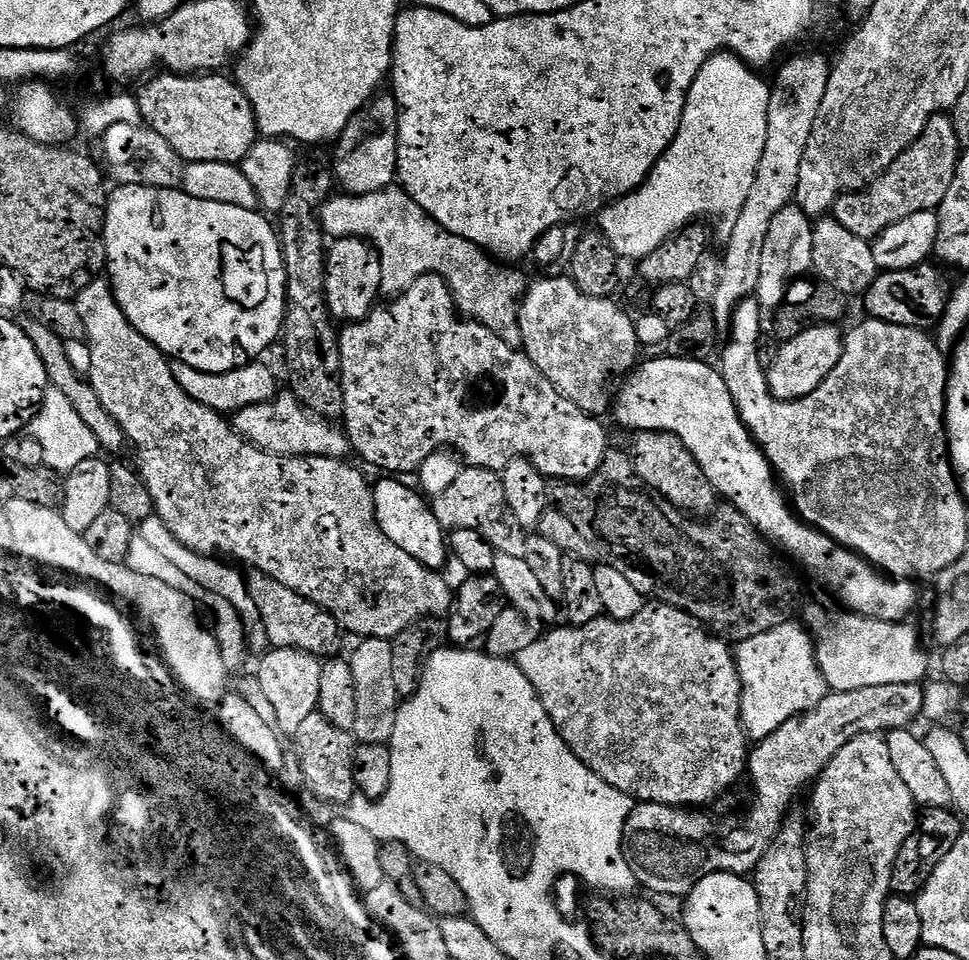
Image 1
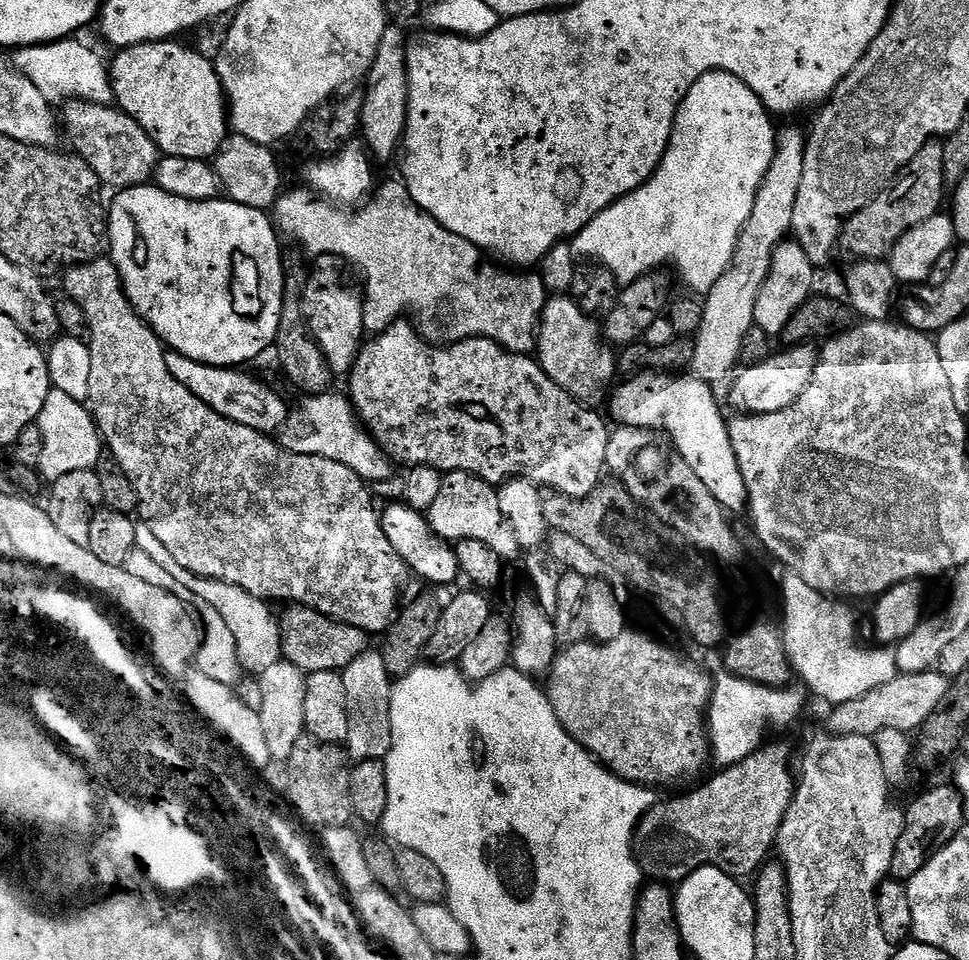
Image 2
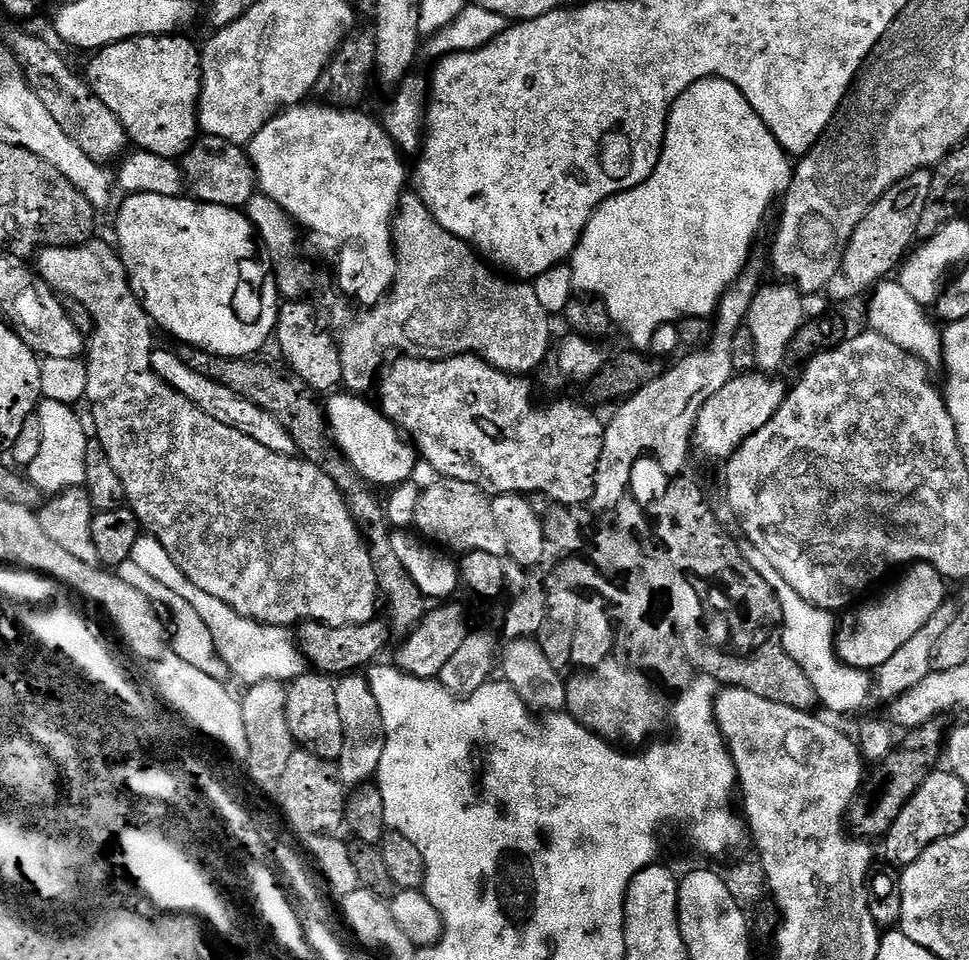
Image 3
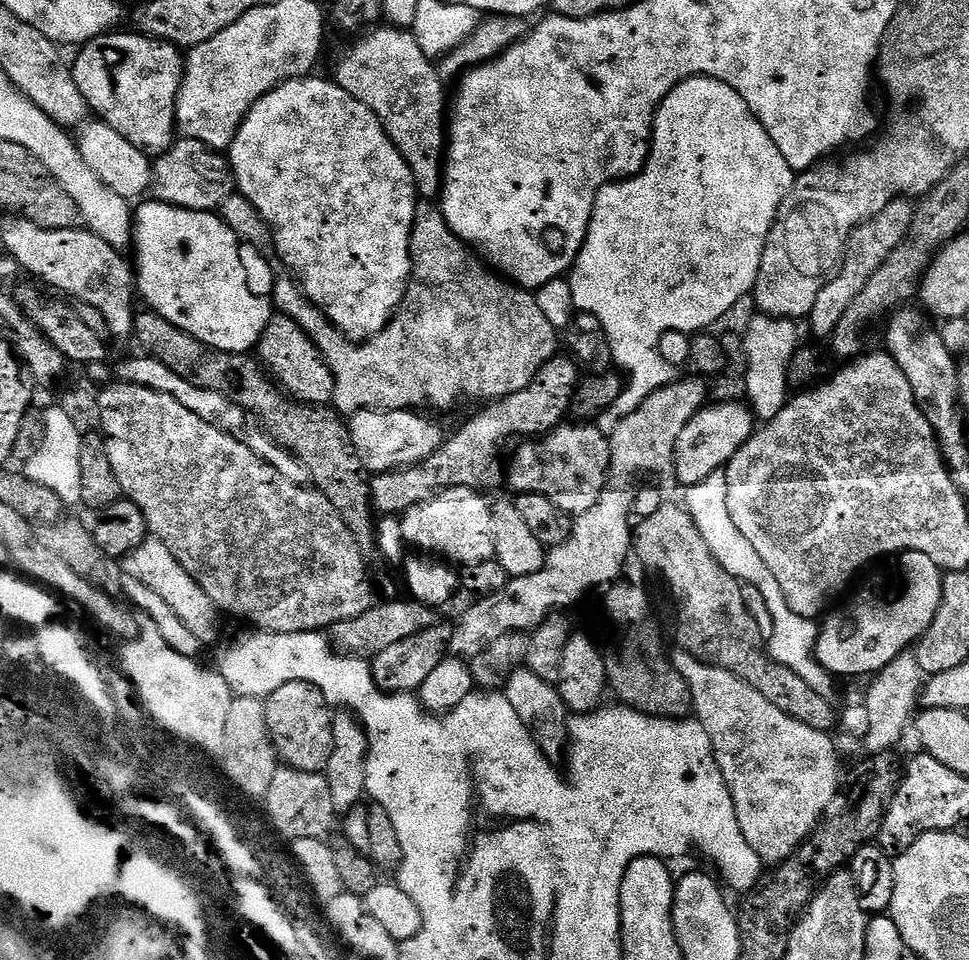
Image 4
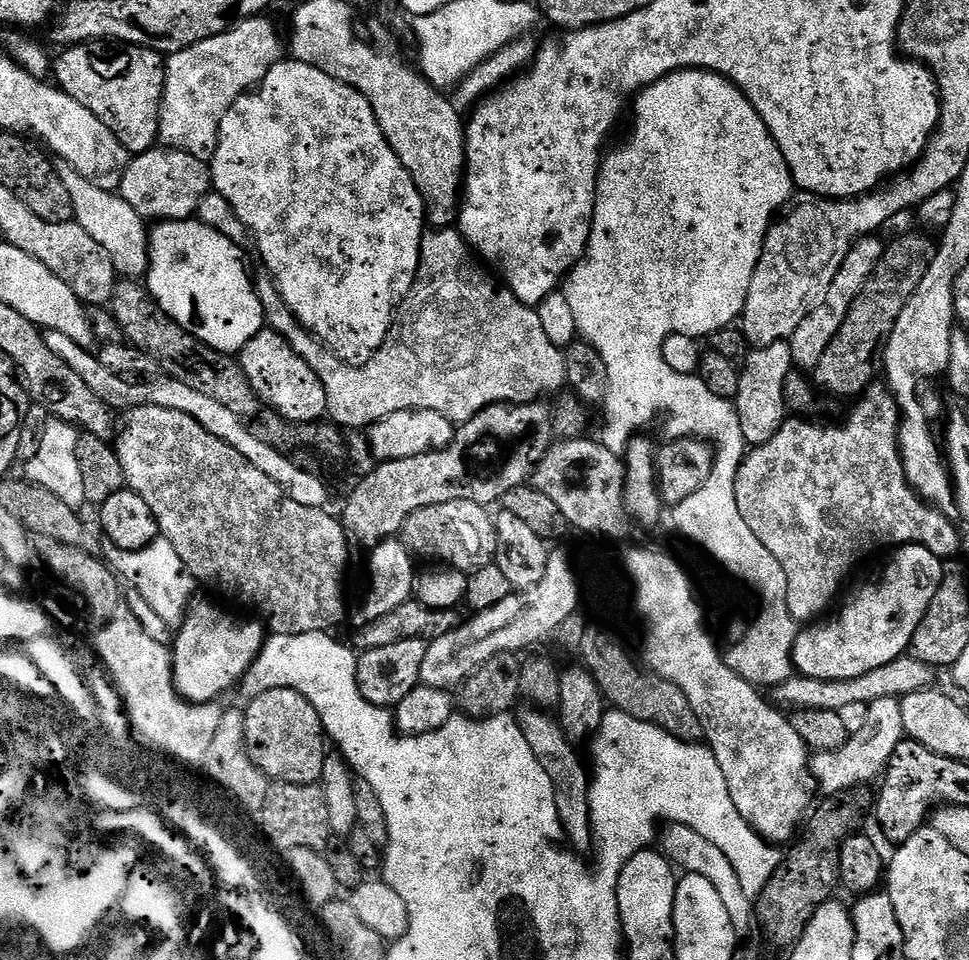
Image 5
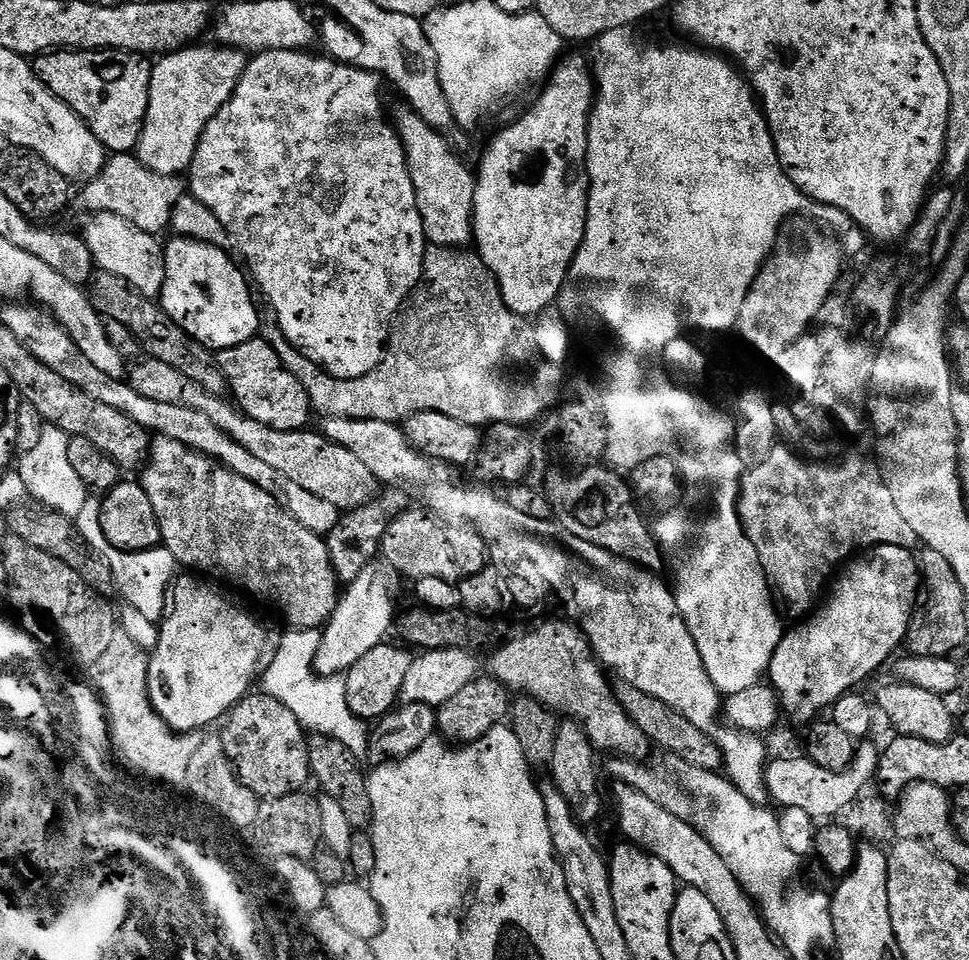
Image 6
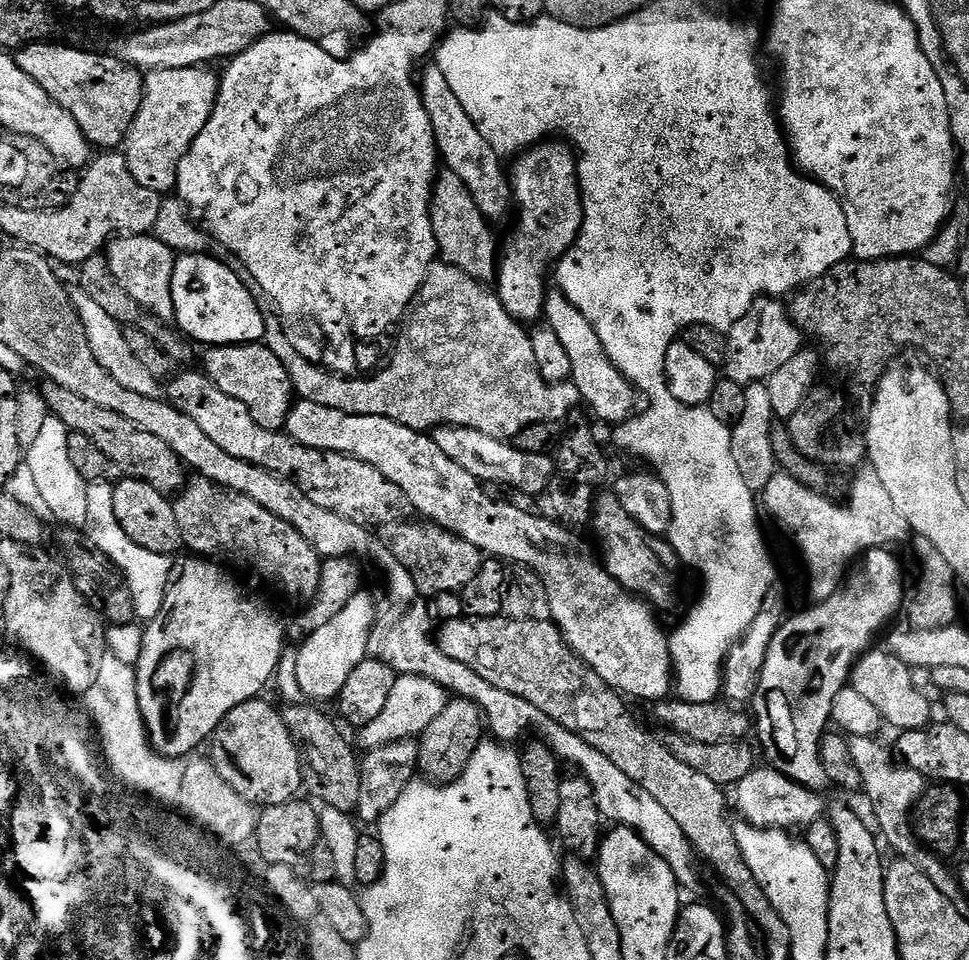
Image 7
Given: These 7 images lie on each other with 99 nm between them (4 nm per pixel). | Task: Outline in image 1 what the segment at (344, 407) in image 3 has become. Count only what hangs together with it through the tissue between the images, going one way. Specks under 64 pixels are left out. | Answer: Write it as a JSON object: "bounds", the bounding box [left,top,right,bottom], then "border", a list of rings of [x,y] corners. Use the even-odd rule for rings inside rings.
{"bounds":[230,390,352,460],"border":[[[290,390],[281,391],[261,404],[238,410],[231,417],[230,423],[243,440],[261,448],[266,454],[325,456],[331,460],[344,460],[352,452],[347,431],[339,423],[323,420],[321,416],[314,415],[309,408],[302,407]]]}

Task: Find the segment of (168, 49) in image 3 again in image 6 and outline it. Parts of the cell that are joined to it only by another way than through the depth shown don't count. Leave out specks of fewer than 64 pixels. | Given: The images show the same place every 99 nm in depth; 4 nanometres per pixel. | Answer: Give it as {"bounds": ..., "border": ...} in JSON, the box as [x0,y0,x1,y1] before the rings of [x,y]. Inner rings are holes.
{"bounds":[34,50,153,154],"border":[[[53,50],[34,60],[36,75],[49,90],[70,110],[77,112],[90,126],[104,148],[112,154],[128,154],[140,143],[140,135],[146,122],[146,110],[150,106],[150,78],[153,61],[139,52],[77,52],[75,50]]]}

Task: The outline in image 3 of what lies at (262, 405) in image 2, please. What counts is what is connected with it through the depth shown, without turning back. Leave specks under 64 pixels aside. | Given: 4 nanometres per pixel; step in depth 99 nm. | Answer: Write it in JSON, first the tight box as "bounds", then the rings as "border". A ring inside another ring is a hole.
{"bounds":[152,347,297,456],"border":[[[157,347],[152,354],[152,369],[158,374],[158,378],[162,378],[162,382],[178,390],[178,394],[190,398],[190,402],[197,404],[210,418],[218,418],[218,422],[226,426],[234,426],[234,430],[254,438],[254,442],[262,442],[266,450],[274,450],[278,454],[287,456],[297,455],[296,443],[294,438],[290,438],[290,430],[286,430],[286,426],[274,414],[262,410],[262,406],[242,398],[234,390],[206,378],[206,374],[198,374],[198,370],[190,370],[190,366],[186,366],[179,351],[167,352],[166,349]]]}

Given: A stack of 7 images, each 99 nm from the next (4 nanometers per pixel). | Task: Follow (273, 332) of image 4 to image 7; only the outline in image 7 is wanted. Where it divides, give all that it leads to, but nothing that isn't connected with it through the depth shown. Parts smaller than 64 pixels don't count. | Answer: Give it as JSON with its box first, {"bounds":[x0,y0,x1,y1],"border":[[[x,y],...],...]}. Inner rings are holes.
{"bounds":[202,342,294,432],"border":[[[263,342],[254,344],[214,344],[205,347],[203,352],[204,364],[202,364],[202,371],[212,379],[214,386],[218,386],[218,390],[222,390],[222,394],[230,394],[230,398],[236,398],[242,402],[258,426],[277,432],[287,425],[289,410],[292,409],[294,403],[292,379],[288,377],[286,366],[282,366],[280,359],[271,352],[267,344]]]}

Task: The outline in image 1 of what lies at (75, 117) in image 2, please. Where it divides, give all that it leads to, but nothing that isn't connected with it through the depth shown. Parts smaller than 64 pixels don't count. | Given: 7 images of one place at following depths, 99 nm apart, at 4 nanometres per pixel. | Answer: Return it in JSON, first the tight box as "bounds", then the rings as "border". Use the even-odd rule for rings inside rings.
{"bounds":[102,124,186,188],"border":[[[112,124],[102,137],[104,144],[103,167],[107,175],[116,179],[117,185],[141,184],[151,188],[180,188],[186,167],[185,161],[179,154],[158,134],[147,126]]]}

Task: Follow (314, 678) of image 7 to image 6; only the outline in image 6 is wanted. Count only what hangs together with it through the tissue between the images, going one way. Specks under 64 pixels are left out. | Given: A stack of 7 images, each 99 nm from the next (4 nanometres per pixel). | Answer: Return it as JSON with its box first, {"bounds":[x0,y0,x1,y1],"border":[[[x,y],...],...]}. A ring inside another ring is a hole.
{"bounds":[316,562,402,676],"border":[[[373,562],[362,570],[362,574],[352,584],[343,589],[332,617],[322,629],[320,645],[316,651],[317,673],[321,676],[334,676],[345,673],[374,646],[389,639],[388,631],[393,631],[397,619],[396,595],[400,592],[402,577],[387,562]]]}

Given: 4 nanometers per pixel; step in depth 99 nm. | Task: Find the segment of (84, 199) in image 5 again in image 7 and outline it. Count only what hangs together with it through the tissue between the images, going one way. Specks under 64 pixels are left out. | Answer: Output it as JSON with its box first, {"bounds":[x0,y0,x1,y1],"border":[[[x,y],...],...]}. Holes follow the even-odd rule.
{"bounds":[106,234,177,322],"border":[[[120,234],[107,245],[106,255],[114,278],[138,302],[145,312],[168,322],[176,315],[172,301],[172,279],[177,253],[167,248],[164,243],[151,234],[133,236]]]}

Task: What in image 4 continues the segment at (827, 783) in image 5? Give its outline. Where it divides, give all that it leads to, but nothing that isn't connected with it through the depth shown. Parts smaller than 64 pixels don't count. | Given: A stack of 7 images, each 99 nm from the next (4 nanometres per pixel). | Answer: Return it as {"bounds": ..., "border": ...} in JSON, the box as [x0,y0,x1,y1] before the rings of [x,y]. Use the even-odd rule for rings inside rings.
{"bounds":[862,651,922,754],"border":[[[911,651],[904,652],[894,662],[890,662],[884,668],[875,673],[872,685],[868,693],[862,696],[862,702],[866,710],[870,710],[870,730],[862,738],[872,754],[892,752],[895,744],[904,736],[904,727],[913,723],[918,712],[918,701],[922,696],[922,673],[915,655]]]}

